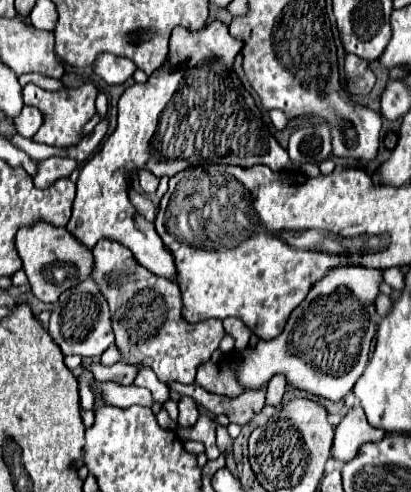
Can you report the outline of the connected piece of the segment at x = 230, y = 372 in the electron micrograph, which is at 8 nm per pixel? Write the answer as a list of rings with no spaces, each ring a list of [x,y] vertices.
[[[229,354],[227,358],[219,360],[219,362],[205,362],[197,368],[197,384],[201,384],[205,390],[227,396],[227,398],[235,398],[239,394],[245,392],[245,388],[237,382],[235,376],[235,354]]]

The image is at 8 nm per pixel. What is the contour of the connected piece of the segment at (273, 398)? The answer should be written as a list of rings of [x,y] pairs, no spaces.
[[[273,376],[267,385],[266,404],[275,407],[280,405],[287,385],[285,376]]]

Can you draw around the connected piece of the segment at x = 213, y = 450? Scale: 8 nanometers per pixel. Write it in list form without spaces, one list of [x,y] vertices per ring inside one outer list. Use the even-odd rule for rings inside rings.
[[[201,414],[199,420],[191,426],[191,428],[183,428],[179,426],[177,428],[177,436],[185,442],[185,440],[199,440],[205,444],[205,454],[209,460],[217,459],[217,456],[221,454],[221,450],[217,448],[217,442],[215,442],[215,420],[213,416],[209,414]]]

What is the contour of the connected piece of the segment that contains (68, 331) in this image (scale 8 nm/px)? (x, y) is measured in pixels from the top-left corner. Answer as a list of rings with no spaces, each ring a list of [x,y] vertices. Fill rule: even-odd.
[[[89,278],[89,280],[83,280],[81,284],[77,284],[75,288],[61,294],[61,298],[55,304],[55,310],[51,314],[49,334],[65,356],[79,354],[79,356],[99,358],[115,342],[113,328],[111,328],[109,304],[105,302],[105,296],[101,294],[97,282],[93,282]]]

